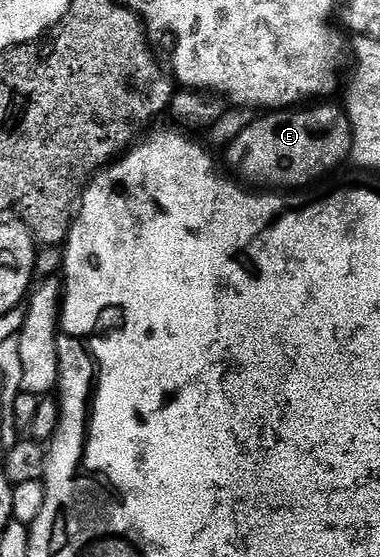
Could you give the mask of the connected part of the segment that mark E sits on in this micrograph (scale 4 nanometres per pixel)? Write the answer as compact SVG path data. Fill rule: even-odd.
M311 102L306 106L296 106L290 110L271 110L260 118L252 119L251 125L237 138L226 145L227 164L230 171L244 185L254 186L259 190L303 190L306 184L322 178L331 172L342 160L351 155L351 123L346 111L335 102Z

